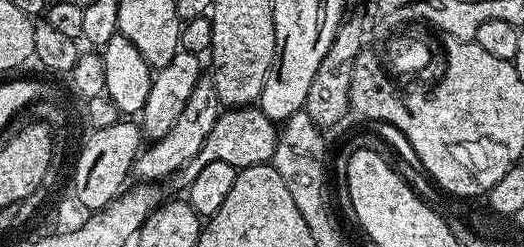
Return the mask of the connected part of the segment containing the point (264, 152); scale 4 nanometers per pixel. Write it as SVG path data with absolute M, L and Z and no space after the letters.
M229 107L222 112L220 119L211 127L211 135L199 147L199 155L188 161L182 169L176 169L167 185L173 189L188 190L191 183L195 183L195 175L207 167L207 163L222 161L231 163L239 171L252 165L264 165L272 162L273 152L277 146L278 126L259 107Z

